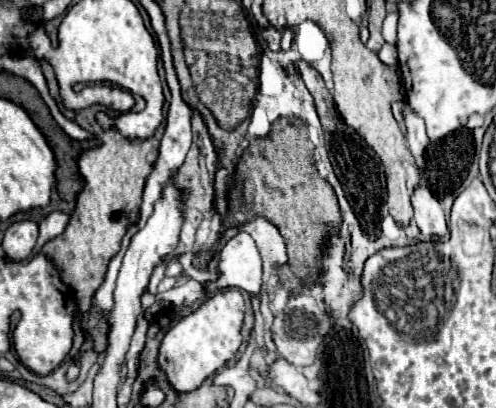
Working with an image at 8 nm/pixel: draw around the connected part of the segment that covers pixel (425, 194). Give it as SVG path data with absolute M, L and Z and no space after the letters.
M419 184L411 196L415 208L415 222L425 238L443 238L447 234L445 214L439 198L427 188L427 184Z

